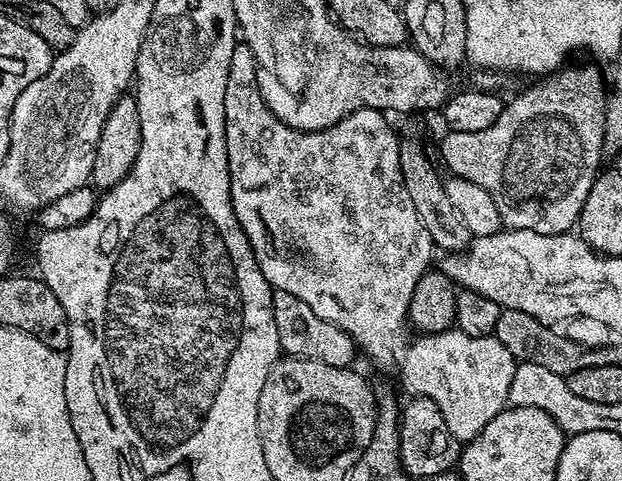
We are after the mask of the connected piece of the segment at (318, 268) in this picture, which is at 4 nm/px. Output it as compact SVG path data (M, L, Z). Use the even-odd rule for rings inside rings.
M246 44L237 45L234 56L230 56L230 76L226 80L226 100L224 101L224 139L228 153L230 196L234 216L246 236L249 248L254 252L258 268L262 268L262 276L266 276L271 286L282 292L290 292L290 296L298 296L298 300L310 304L310 308L314 308L314 312L322 316L322 320L330 320L330 324L338 324L338 328L352 335L357 347L363 353L365 350L378 365L400 366L400 382L409 390L407 393L434 400L434 404L438 404L442 412L442 420L446 420L448 431L462 444L466 444L474 440L474 436L478 436L478 432L482 432L482 428L486 428L486 424L490 424L490 420L494 420L494 416L498 416L509 405L510 380L514 380L518 359L510 352L510 348L506 348L506 344L502 344L495 336L487 338L466 336L466 332L455 328L443 330L437 334L420 334L408 346L410 296L414 296L414 288L420 277L433 265L434 247L430 240L430 232L426 232L414 208L414 203L410 201L410 192L406 192L406 184L402 180L400 138L384 118L387 117L378 110L355 110L353 114L325 130L296 130L293 126L287 126L265 104L260 95L260 89L256 87L254 52L250 52Z

